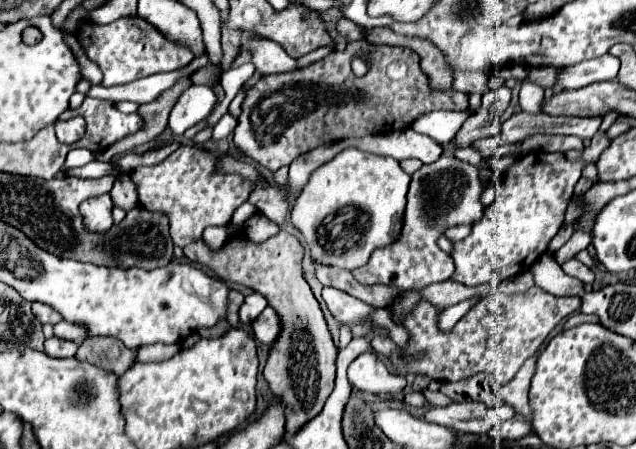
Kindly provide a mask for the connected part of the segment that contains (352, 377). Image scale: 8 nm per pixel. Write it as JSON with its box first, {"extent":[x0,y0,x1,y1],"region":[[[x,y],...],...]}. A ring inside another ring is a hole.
{"extent":[348,351,406,393],"region":[[[372,351],[358,355],[350,363],[348,381],[354,389],[366,393],[398,393],[406,387],[404,377],[392,375]]]}

